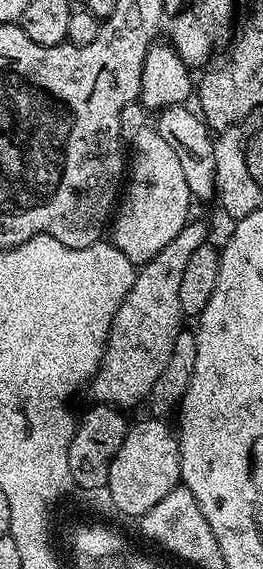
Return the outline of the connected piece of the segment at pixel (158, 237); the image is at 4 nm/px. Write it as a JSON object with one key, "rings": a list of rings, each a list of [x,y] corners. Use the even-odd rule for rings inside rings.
{"rings":[[[146,128],[131,140],[131,165],[123,193],[111,218],[112,245],[117,246],[135,264],[152,262],[160,250],[167,248],[175,236],[190,221],[191,195],[175,152],[155,128]]]}

